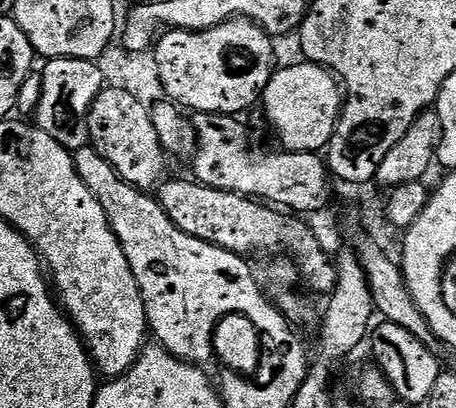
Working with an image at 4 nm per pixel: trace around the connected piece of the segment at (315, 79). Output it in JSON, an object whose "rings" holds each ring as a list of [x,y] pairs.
{"rings":[[[299,62],[289,68],[277,67],[262,97],[264,112],[280,139],[279,147],[290,152],[323,153],[340,120],[342,88],[327,68],[311,62]]]}

